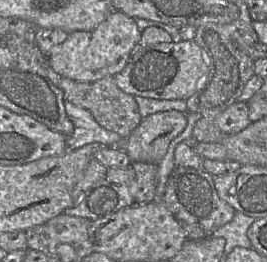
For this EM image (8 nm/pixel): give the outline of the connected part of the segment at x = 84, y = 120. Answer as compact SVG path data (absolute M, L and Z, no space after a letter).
M65 100L65 111L74 125L73 134L67 138L67 150L77 150L85 145L99 143L104 147L120 144L121 136L101 127L92 114Z

